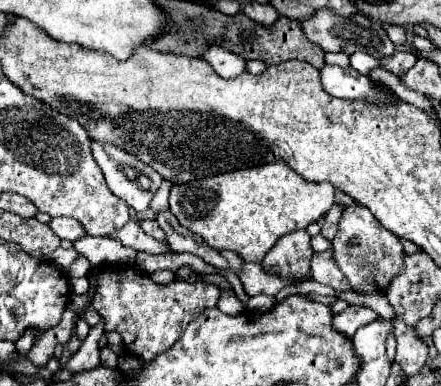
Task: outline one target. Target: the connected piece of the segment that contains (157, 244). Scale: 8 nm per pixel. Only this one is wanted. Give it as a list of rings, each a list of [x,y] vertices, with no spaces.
[[[131,218],[127,228],[119,230],[115,234],[115,240],[123,242],[123,246],[129,246],[133,250],[141,250],[147,254],[167,254],[169,252],[169,244],[165,240],[155,240],[155,238],[143,234],[137,218]]]

